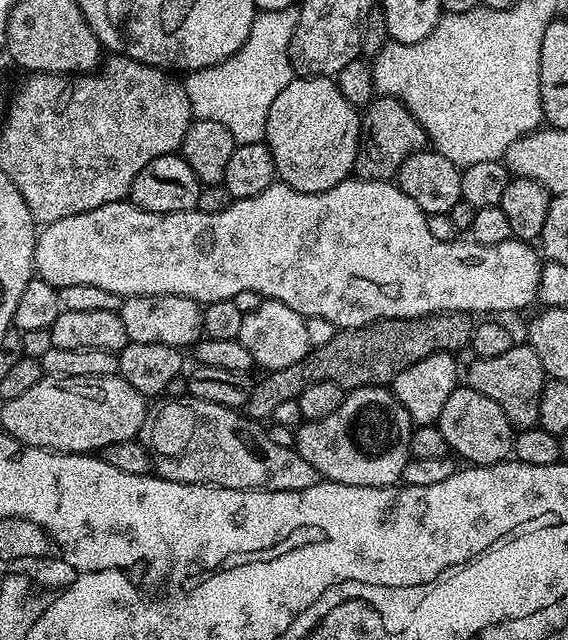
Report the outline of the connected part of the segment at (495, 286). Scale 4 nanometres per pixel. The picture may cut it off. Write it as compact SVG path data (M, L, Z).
M351 177L327 191L320 193L300 193L286 183L275 181L264 193L251 199L240 199L231 202L228 209L215 215L209 215L197 209L181 211L171 215L148 213L134 206L129 201L109 203L100 209L92 209L88 213L80 213L72 217L64 217L55 223L47 223L37 232L34 245L34 269L37 278L48 281L53 287L67 287L68 285L97 285L100 289L108 289L120 296L127 295L179 295L196 301L199 305L234 299L236 293L245 293L252 289L252 293L260 293L263 300L279 299L288 309L296 309L296 313L312 317L324 317L334 323L335 328L363 327L374 323L378 319L415 319L421 315L437 315L440 311L486 311L482 313L498 313L494 311L518 311L530 302L538 299L541 271L544 266L539 252L534 251L529 242L510 238L500 245L480 245L473 241L458 243L459 241L436 241L432 233L428 233L426 214L408 197L408 193L401 191L390 181L372 181Z

